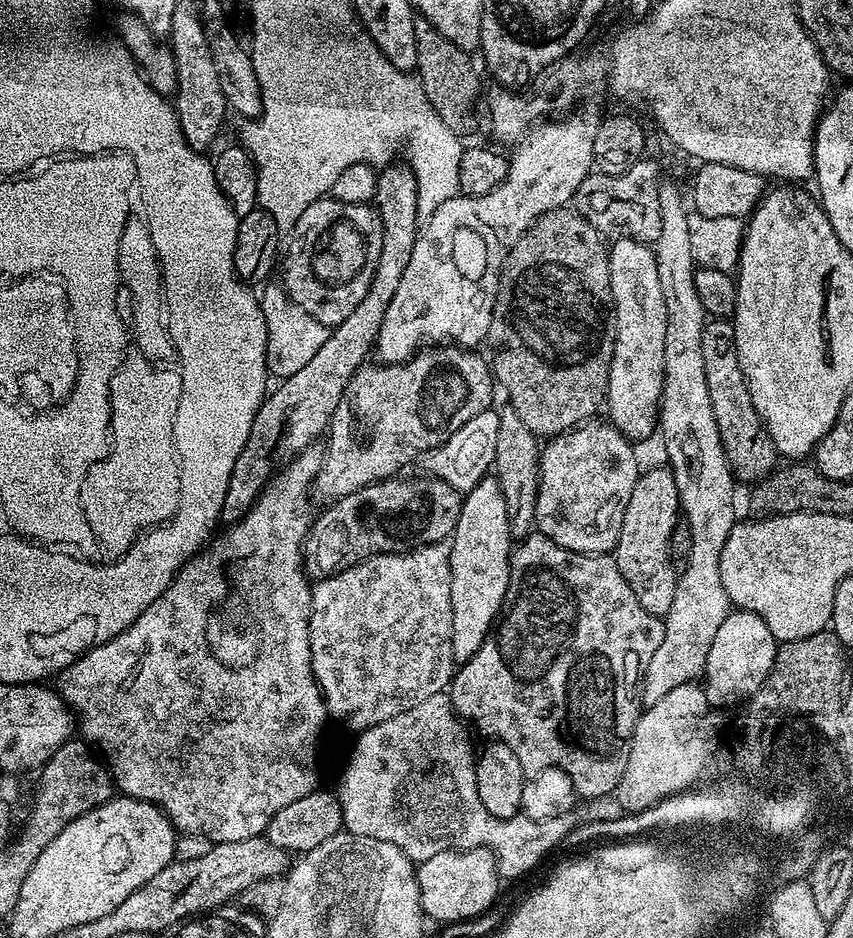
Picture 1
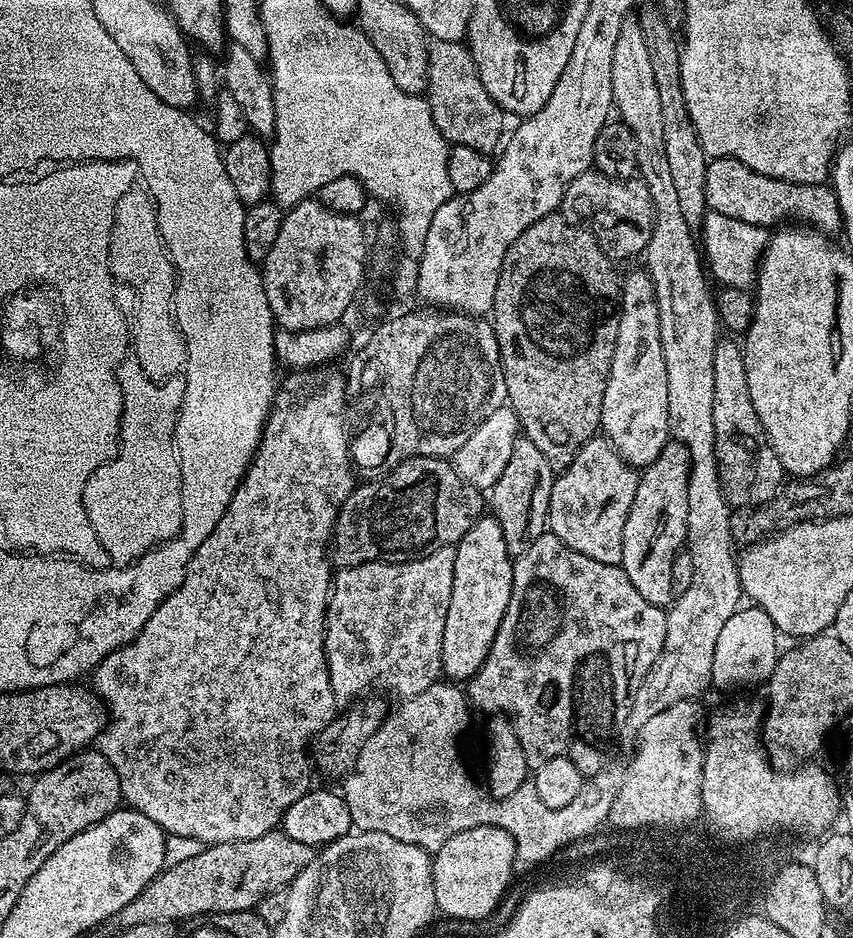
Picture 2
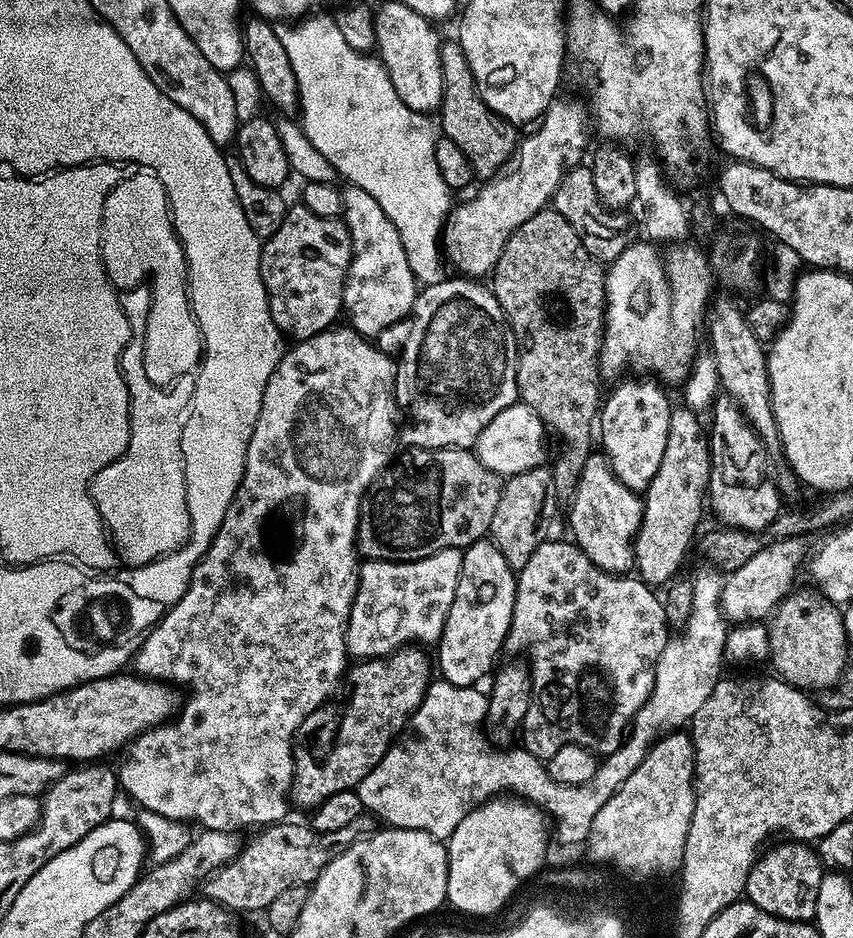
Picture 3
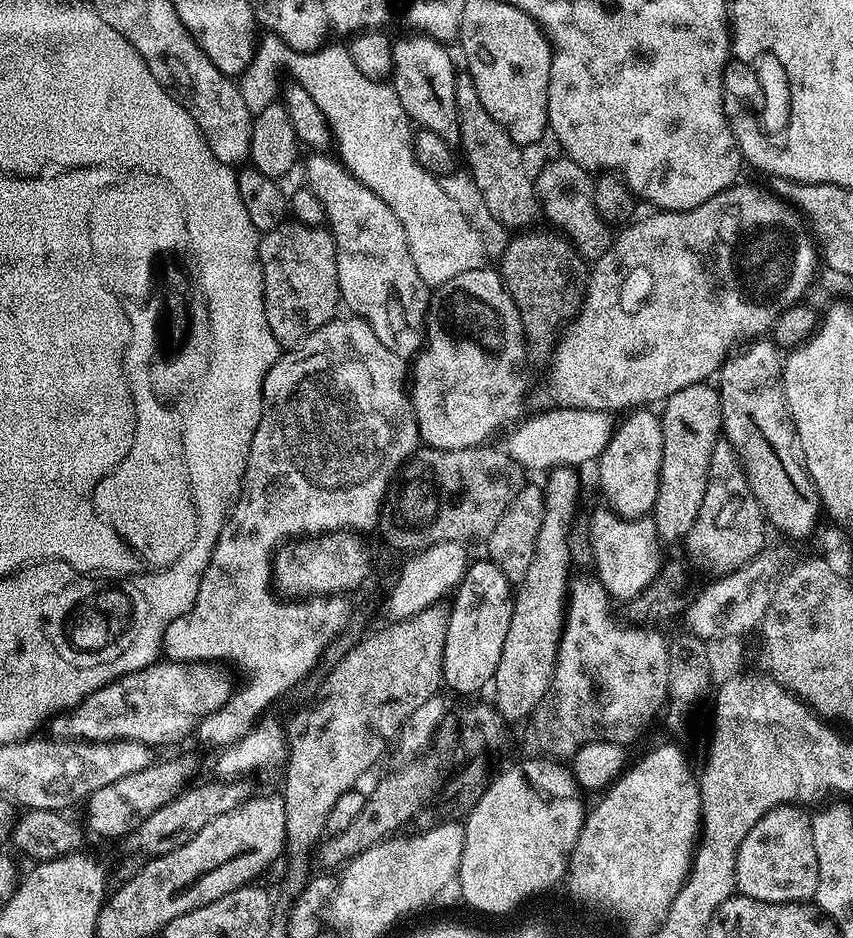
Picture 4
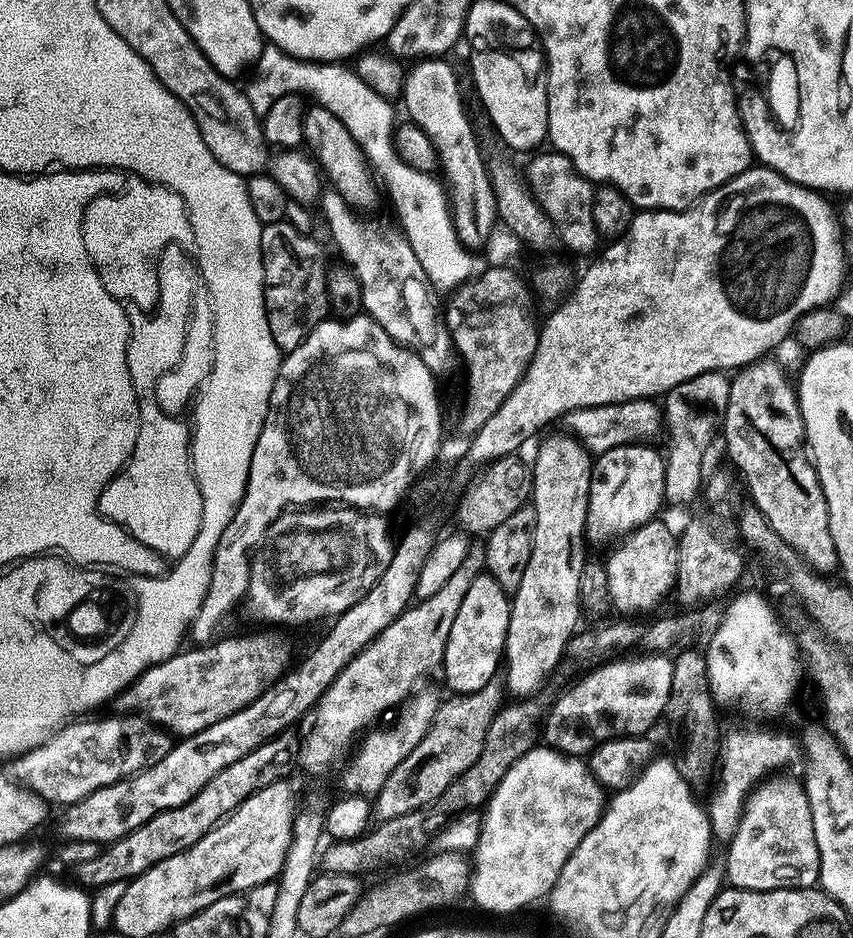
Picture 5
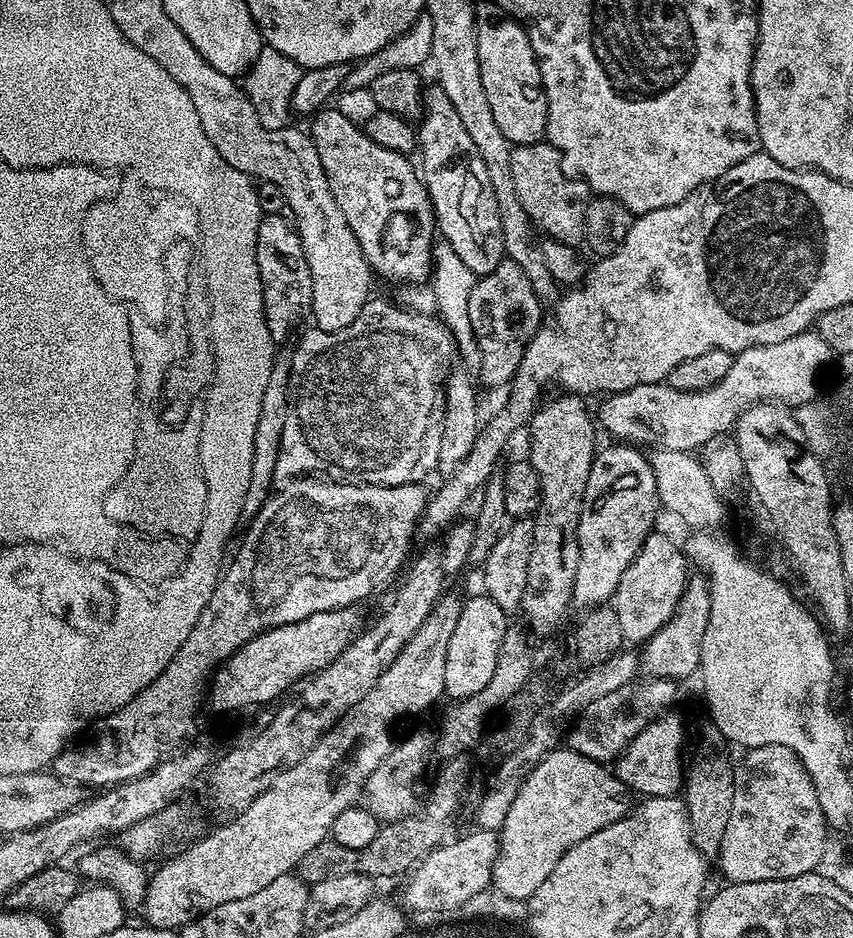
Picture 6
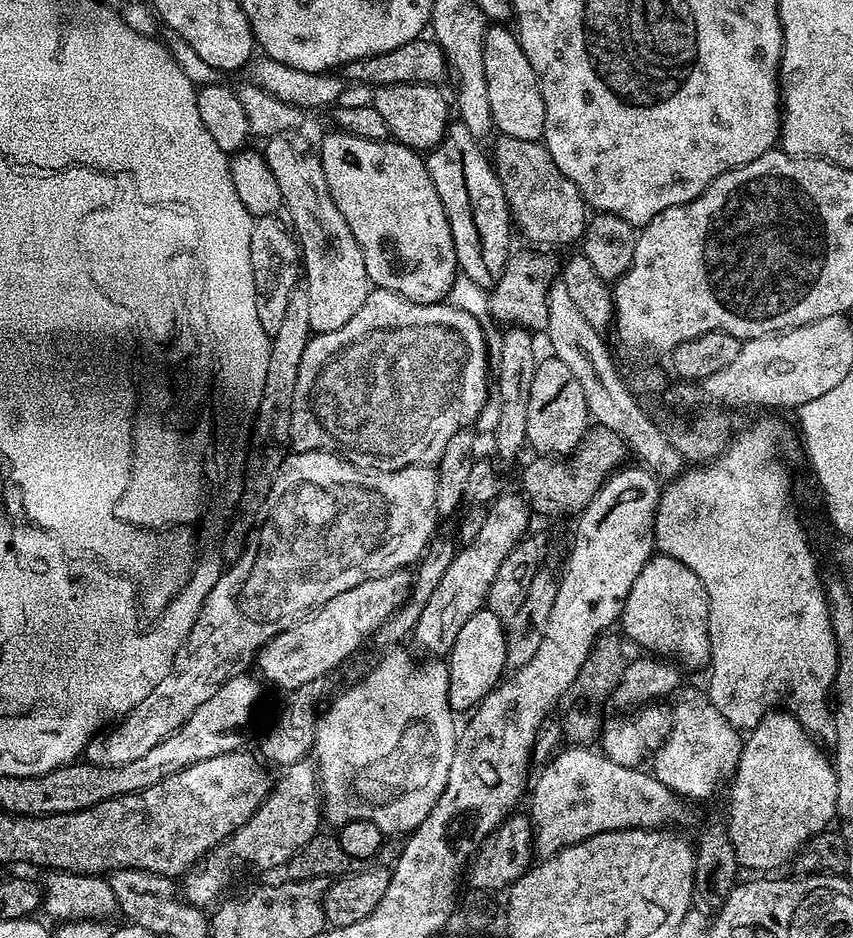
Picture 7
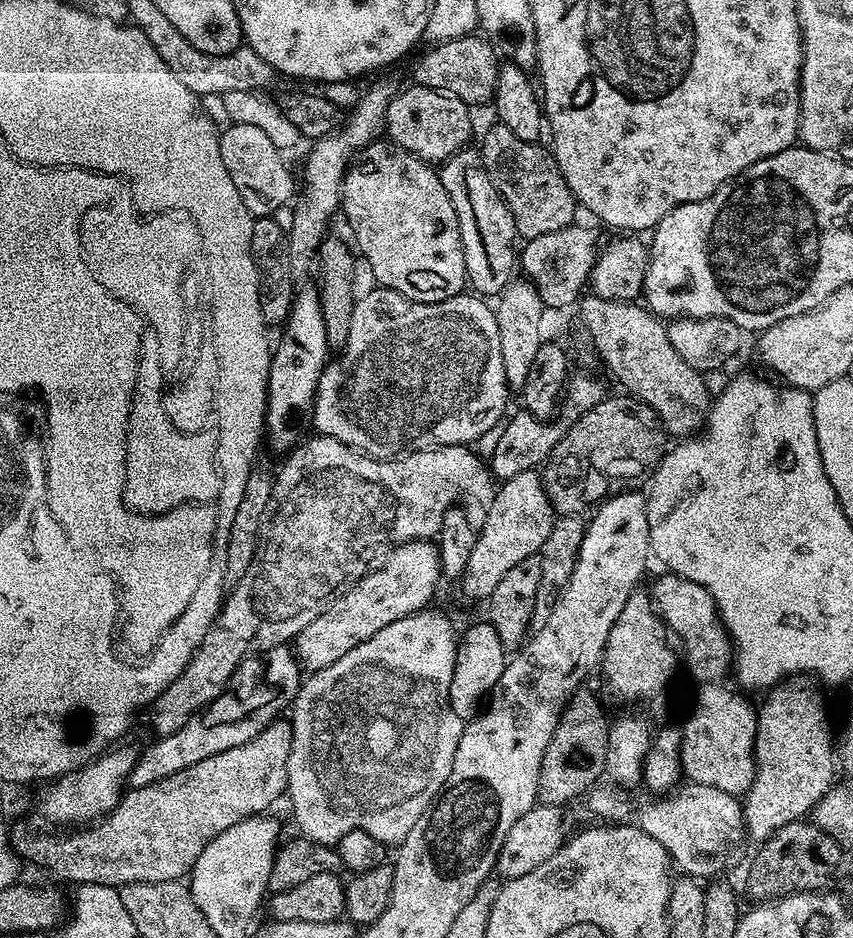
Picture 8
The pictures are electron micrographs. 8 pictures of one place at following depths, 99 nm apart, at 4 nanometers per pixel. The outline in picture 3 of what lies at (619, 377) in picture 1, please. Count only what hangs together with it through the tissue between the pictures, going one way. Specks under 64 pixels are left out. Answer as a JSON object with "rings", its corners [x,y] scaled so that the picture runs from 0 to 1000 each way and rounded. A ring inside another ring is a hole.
{"rings":[[[741,403],[737,409],[728,408],[717,419],[712,419],[701,440],[701,469],[708,472],[707,485],[713,498],[739,523],[754,527],[760,523],[776,483],[781,481],[781,467],[785,463],[789,432],[783,431],[780,415],[773,408],[754,409],[754,404]]]}

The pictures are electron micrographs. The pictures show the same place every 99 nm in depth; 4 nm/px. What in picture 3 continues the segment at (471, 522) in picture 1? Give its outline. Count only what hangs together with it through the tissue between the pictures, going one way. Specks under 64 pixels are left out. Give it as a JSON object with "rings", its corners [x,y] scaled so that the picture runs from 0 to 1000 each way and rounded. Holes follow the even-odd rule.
{"rings":[[[569,574],[556,578],[551,583],[543,585],[543,590],[542,612],[537,612],[537,629],[532,629],[532,642],[528,646],[528,655],[521,664],[521,674],[513,683],[516,691],[513,716],[519,724],[528,726],[532,731],[552,733],[562,730],[564,728],[562,725],[572,715],[573,717],[578,715],[577,707],[591,691],[591,682],[596,679],[603,655],[606,611],[596,602],[593,595],[589,595],[589,591],[578,582],[576,575]]]}

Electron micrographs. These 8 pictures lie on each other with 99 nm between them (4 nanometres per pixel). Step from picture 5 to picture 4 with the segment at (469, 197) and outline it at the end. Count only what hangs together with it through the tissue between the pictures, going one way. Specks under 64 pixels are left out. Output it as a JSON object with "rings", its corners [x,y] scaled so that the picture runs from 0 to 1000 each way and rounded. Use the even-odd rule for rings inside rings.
{"rings":[[[477,36],[460,49],[460,80],[457,88],[478,127],[484,133],[509,139],[528,155],[538,155],[537,117],[533,115],[533,87],[537,72],[530,69],[530,60],[515,43],[491,36]]]}

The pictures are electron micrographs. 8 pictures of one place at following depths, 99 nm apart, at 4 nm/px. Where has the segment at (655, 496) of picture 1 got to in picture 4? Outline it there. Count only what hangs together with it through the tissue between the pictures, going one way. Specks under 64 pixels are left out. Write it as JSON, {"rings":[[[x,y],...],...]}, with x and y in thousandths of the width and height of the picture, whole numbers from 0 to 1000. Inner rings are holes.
{"rings":[[[826,407],[804,412],[790,419],[784,426],[777,428],[774,453],[776,454],[776,497],[774,498],[774,513],[771,514],[771,531],[767,543],[769,564],[775,577],[801,577],[807,566],[814,561],[818,552],[818,544],[823,539],[823,531],[828,527],[830,517],[830,502],[832,501],[832,484],[837,480],[839,470],[845,468],[849,451],[846,450],[846,433],[844,419],[834,408]]]}

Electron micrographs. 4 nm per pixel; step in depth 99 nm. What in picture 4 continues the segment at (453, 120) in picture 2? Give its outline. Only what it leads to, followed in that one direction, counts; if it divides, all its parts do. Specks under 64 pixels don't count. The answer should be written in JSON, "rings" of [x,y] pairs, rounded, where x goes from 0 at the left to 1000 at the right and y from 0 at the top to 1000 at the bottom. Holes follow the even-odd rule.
{"rings":[[[546,75],[540,76],[535,83],[533,115],[537,117],[538,157],[543,167],[544,164],[546,166],[547,180],[577,230],[597,245],[623,242],[628,230],[632,231],[633,221],[625,189],[617,181],[613,159],[574,125],[574,119],[560,103],[555,81]]]}

